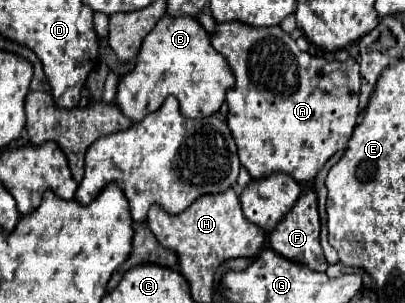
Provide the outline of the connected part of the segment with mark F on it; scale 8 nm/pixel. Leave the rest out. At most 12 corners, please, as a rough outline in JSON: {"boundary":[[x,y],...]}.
{"boundary":[[311,187],[269,235],[281,257],[325,271]]}

